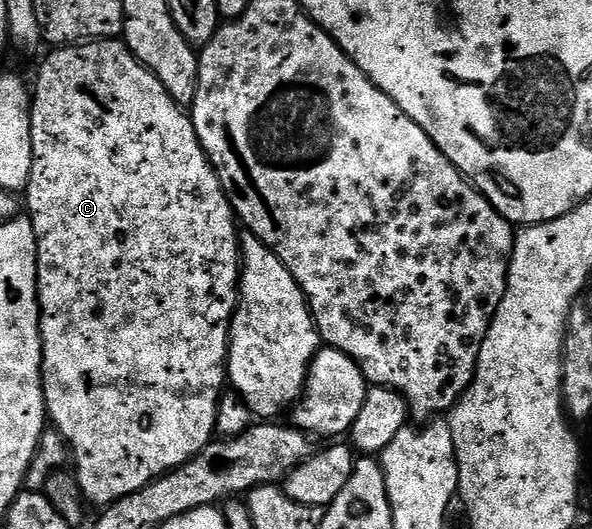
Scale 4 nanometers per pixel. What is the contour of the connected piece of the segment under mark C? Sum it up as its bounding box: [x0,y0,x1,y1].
[24,38,242,509]

